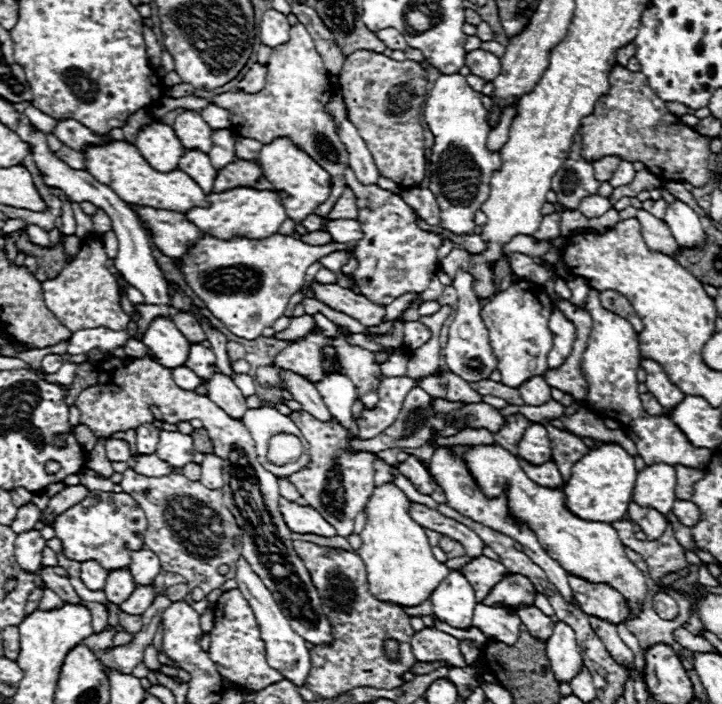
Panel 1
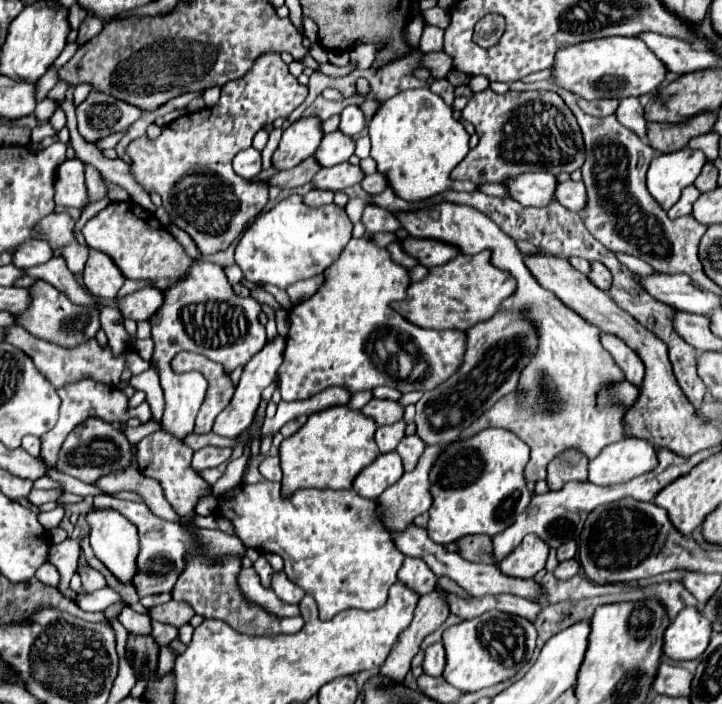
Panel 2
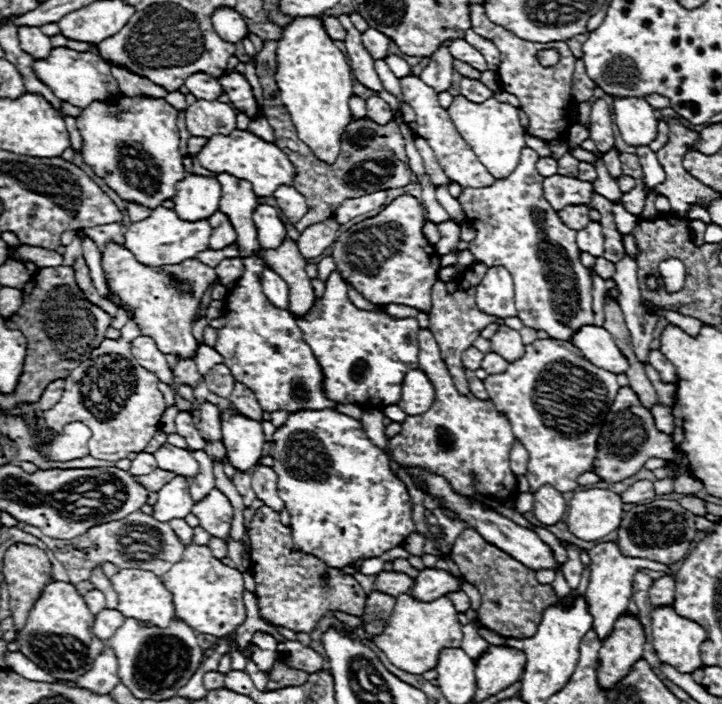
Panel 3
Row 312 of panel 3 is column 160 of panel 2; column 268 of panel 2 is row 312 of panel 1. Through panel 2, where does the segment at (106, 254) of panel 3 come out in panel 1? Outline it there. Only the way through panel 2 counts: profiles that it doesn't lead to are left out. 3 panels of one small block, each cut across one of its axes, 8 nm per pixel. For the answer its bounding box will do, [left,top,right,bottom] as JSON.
[42,238,128,332]

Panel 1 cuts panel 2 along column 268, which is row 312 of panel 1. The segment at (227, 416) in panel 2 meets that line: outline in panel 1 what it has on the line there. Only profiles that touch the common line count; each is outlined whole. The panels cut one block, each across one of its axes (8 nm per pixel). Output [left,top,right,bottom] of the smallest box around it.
[310,280,386,326]

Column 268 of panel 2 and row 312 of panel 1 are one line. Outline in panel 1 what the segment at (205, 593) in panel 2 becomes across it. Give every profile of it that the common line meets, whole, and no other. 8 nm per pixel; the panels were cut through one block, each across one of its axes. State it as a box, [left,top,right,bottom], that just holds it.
[600,290,642,332]

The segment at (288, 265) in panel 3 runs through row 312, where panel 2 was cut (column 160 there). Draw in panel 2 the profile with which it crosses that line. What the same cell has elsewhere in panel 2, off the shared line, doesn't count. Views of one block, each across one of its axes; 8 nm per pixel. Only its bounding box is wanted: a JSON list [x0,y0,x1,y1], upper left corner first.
[116,288,164,322]

